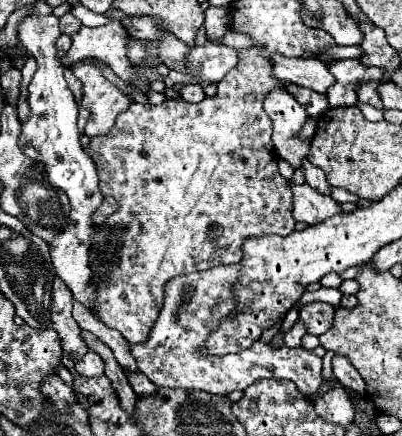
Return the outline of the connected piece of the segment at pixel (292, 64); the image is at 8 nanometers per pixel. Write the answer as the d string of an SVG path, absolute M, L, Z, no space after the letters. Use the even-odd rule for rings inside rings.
M280 53L272 55L272 75L274 79L288 81L300 87L308 87L316 93L326 93L334 83L328 65L318 59L300 59L300 57L282 57Z

